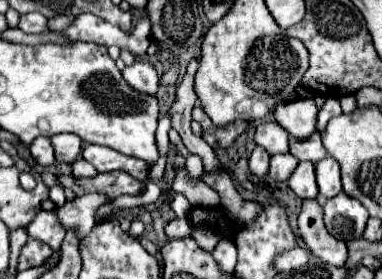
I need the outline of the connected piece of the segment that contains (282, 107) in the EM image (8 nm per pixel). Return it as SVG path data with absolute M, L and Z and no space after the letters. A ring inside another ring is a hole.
M312 97L280 103L274 109L276 121L296 139L308 139L316 131L316 113L318 107Z

